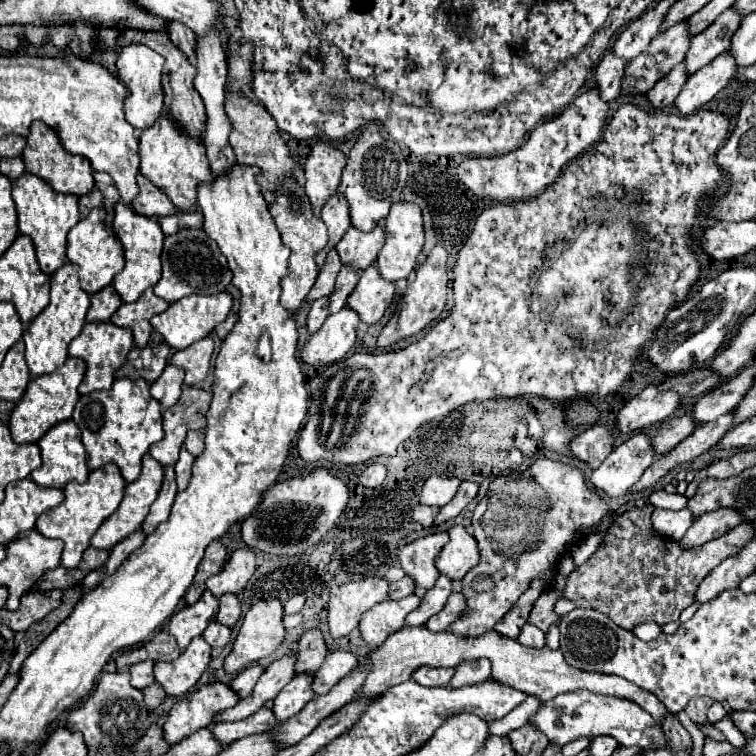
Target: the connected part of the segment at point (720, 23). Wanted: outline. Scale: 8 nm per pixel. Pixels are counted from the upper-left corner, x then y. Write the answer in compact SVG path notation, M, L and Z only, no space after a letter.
M730 7L724 13L718 15L718 19L704 31L692 37L690 51L686 53L686 71L688 75L702 69L702 65L708 65L716 55L730 49L732 35L742 23L742 15Z

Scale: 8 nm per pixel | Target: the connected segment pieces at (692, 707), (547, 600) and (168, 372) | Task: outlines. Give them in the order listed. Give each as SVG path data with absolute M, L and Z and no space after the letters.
M710 697L690 699L690 703L686 705L686 713L688 713L688 717L690 717L696 725L702 725L702 723L708 721L708 719L706 719L706 711L710 709L712 703L714 703L714 701L712 701Z
M548 589L540 595L540 599L534 603L534 609L530 613L530 623L536 625L538 629L542 629L544 633L548 631L548 627L552 623L558 623L558 615L554 613L554 603L558 599L558 593Z
M168 365L164 369L164 373L150 385L150 393L152 393L154 399L160 401L162 409L168 409L168 407L172 407L178 401L182 383L184 383L182 367Z

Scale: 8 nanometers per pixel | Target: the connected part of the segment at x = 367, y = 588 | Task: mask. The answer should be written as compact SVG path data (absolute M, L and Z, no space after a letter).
M368 577L356 583L340 585L328 603L328 623L332 637L338 639L356 629L366 611L388 599L388 589L390 581L384 577Z

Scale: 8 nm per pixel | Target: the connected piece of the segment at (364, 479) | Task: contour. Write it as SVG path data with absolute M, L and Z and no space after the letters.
M370 463L366 469L360 473L360 483L364 487L380 487L386 479L386 467L382 463Z

